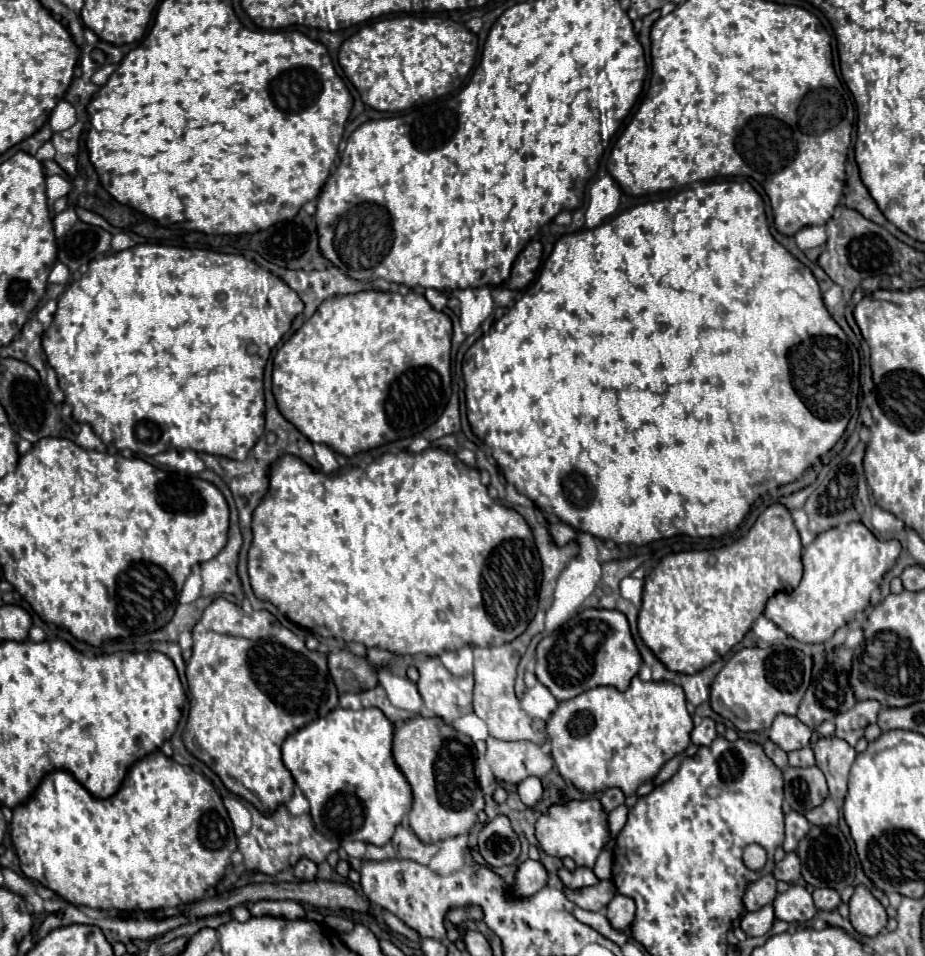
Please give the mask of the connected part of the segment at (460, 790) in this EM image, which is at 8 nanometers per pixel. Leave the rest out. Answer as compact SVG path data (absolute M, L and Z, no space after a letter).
M416 716L416 718L404 722L404 726L396 728L396 732L394 732L394 760L412 786L414 804L408 814L410 828L424 844L442 842L442 840L470 832L470 828L478 820L478 812L484 808L484 794L482 794L482 790L478 786L478 778L474 774L476 748L468 736L456 732L452 726L448 726L440 718Z

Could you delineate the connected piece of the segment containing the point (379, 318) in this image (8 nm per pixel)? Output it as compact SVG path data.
M364 290L356 294L346 296L334 296L324 300L318 310L308 318L300 330L296 330L276 352L274 356L274 396L278 402L278 408L282 410L284 418L290 418L310 442L320 442L344 456L358 454L362 450L370 450L376 446L382 446L386 442L398 440L398 438L412 438L424 432L430 424L434 424L440 414L444 412L448 400L450 400L450 336L452 336L452 320L444 314L434 310L424 294L408 292L408 294L388 294L388 292L376 292L376 290Z

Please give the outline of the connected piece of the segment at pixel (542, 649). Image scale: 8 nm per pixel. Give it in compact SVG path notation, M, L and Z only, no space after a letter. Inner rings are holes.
M588 608L568 624L540 640L536 648L536 678L554 694L556 700L570 700L596 686L612 686L624 692L638 674L642 658L632 640L628 620L618 610Z

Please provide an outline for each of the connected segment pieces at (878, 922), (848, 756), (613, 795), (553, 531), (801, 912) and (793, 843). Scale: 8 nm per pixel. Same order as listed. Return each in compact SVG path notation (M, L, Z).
M860 884L854 888L848 906L850 906L850 922L860 934L876 936L886 926L888 920L886 910L866 886Z
M828 736L816 742L814 754L816 754L816 766L824 772L828 780L830 796L844 798L848 772L856 758L856 750L848 742L842 742L836 736Z
M608 788L608 790L604 790L604 794L602 794L602 804L604 804L604 810L606 812L612 812L614 808L618 808L620 804L624 804L624 800L626 800L626 796L624 796L624 792L620 790L620 788Z
M548 520L548 534L550 534L552 542L558 544L558 546L564 546L566 542L574 540L574 530L568 528L568 526L562 526L562 522L554 522L554 524L552 524L552 522Z
M794 884L790 886L786 892L776 894L776 898L772 900L774 906L774 914L778 920L784 922L804 922L814 918L816 914L816 906L812 902L812 896L806 888Z
M788 810L784 814L784 826L786 826L786 838L784 838L784 852L794 852L798 848L798 842L808 834L810 822L796 810Z

